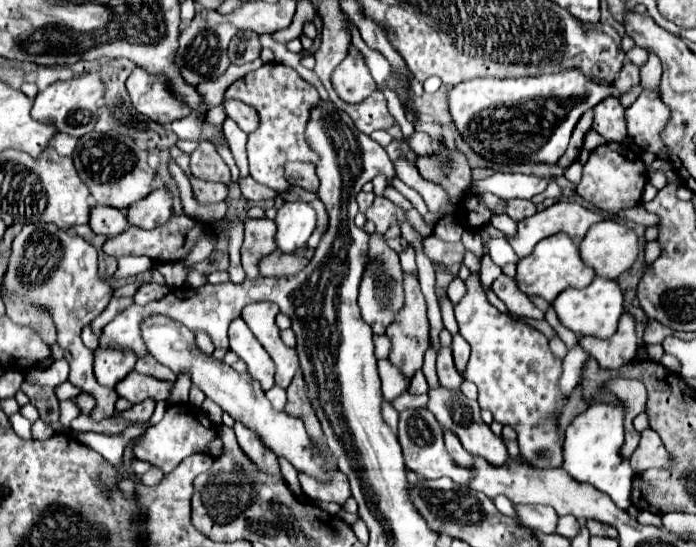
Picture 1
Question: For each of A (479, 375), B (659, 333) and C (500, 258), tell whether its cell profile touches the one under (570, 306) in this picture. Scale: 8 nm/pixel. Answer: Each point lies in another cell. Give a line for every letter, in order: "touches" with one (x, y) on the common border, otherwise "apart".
A: apart
B: apart
C: apart

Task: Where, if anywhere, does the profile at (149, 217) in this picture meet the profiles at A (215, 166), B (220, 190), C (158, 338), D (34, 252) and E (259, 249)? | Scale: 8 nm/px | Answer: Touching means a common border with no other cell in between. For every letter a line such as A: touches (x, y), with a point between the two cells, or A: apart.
A: apart
B: apart
C: apart
D: apart
E: apart

